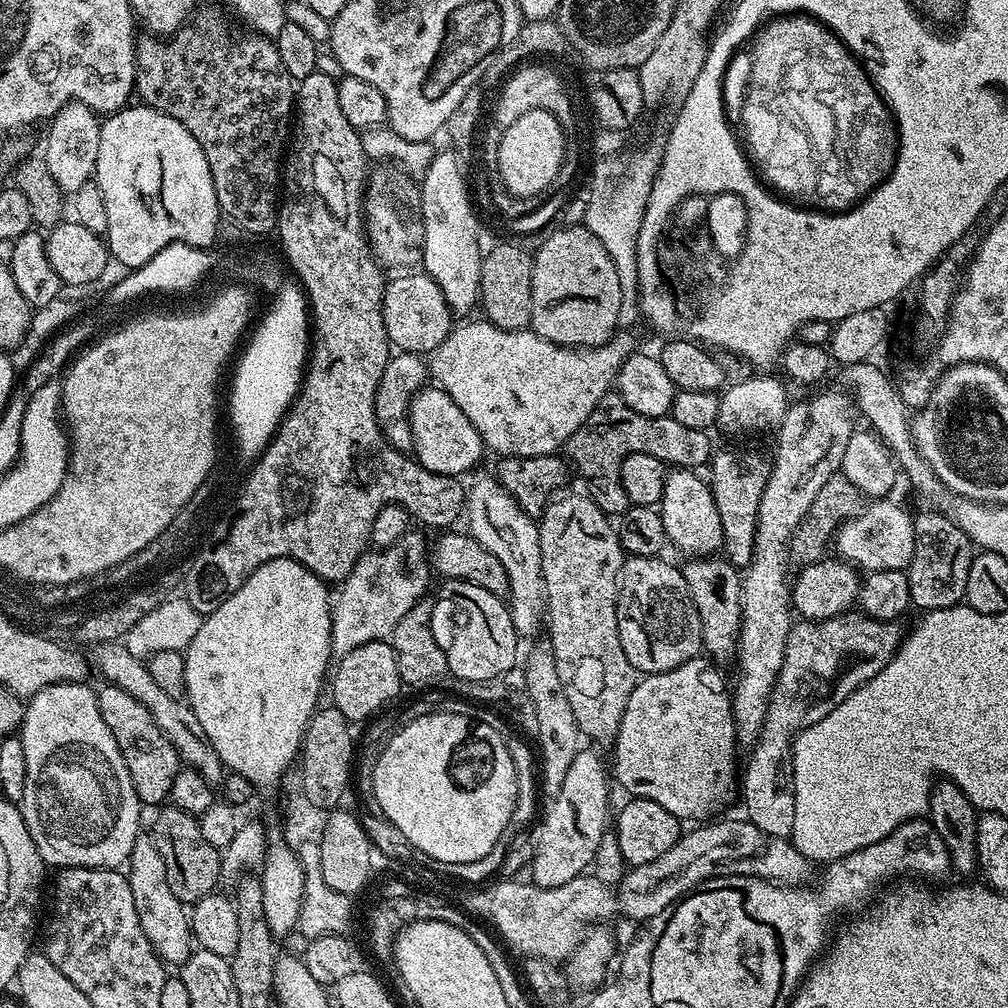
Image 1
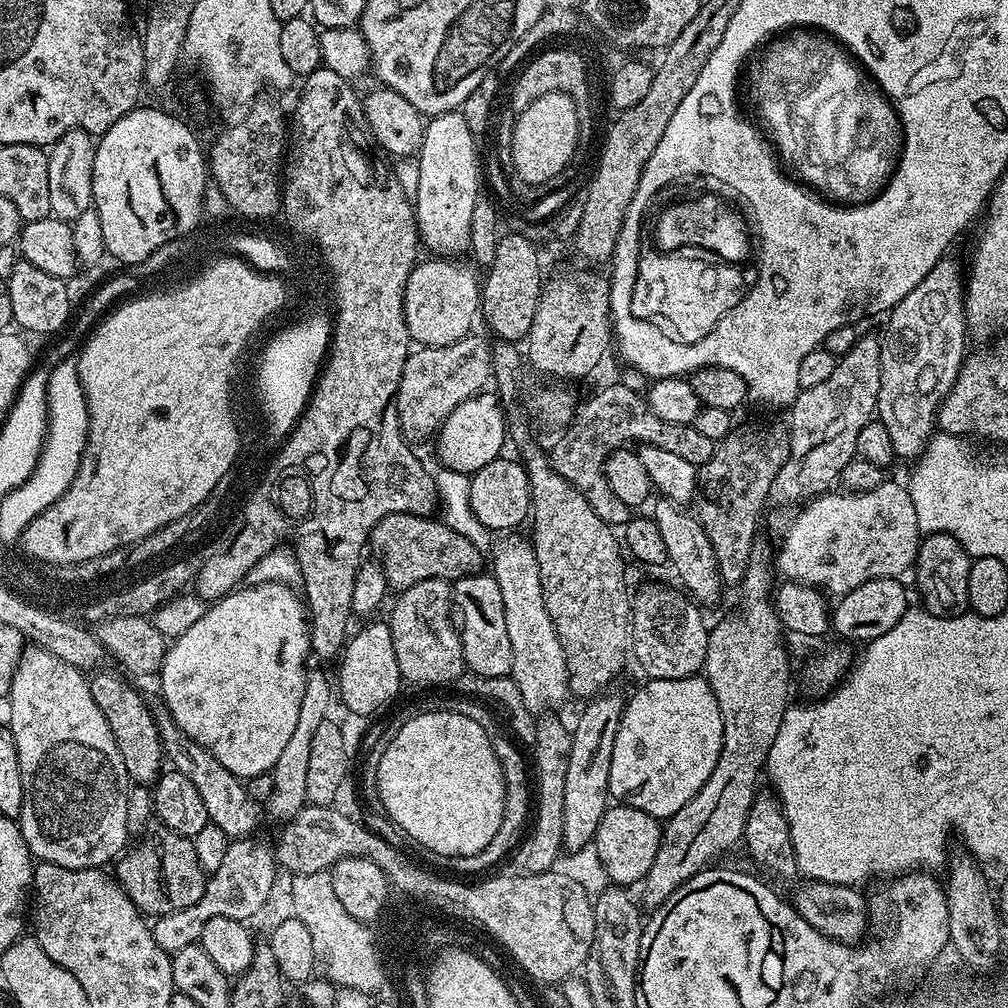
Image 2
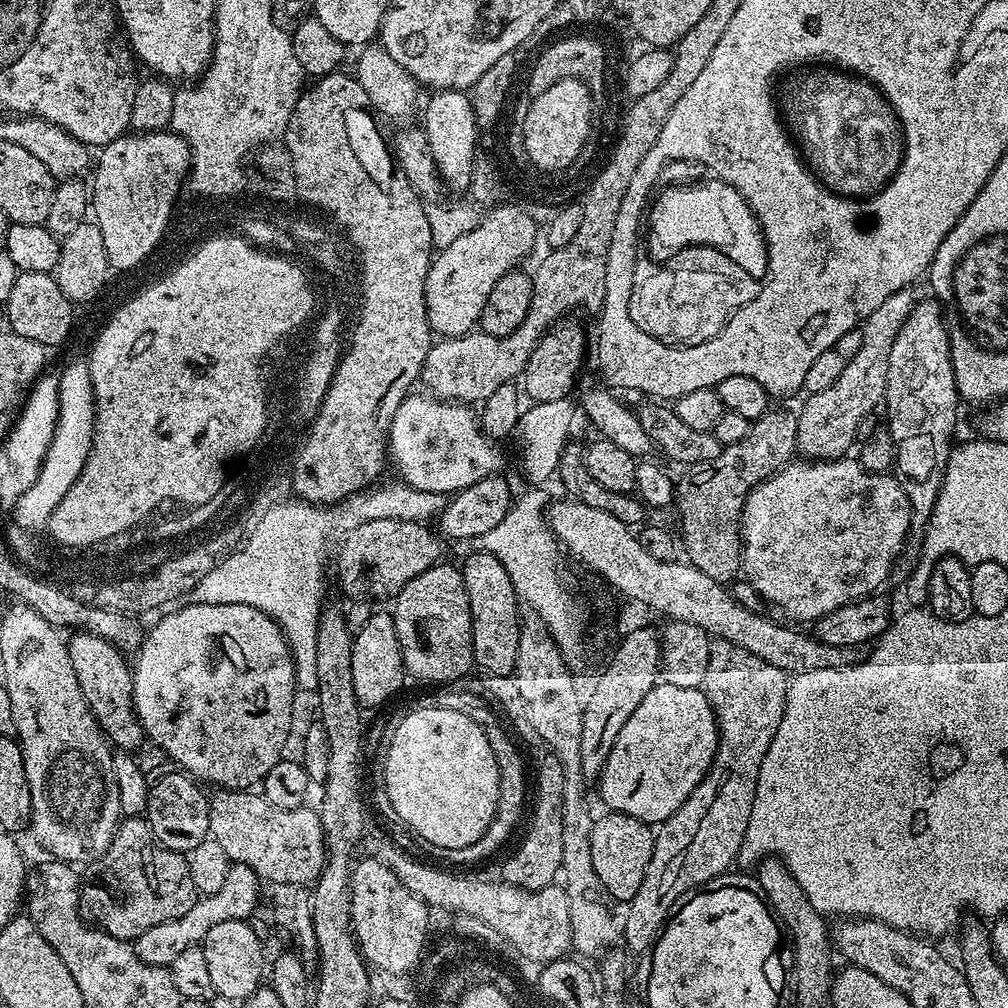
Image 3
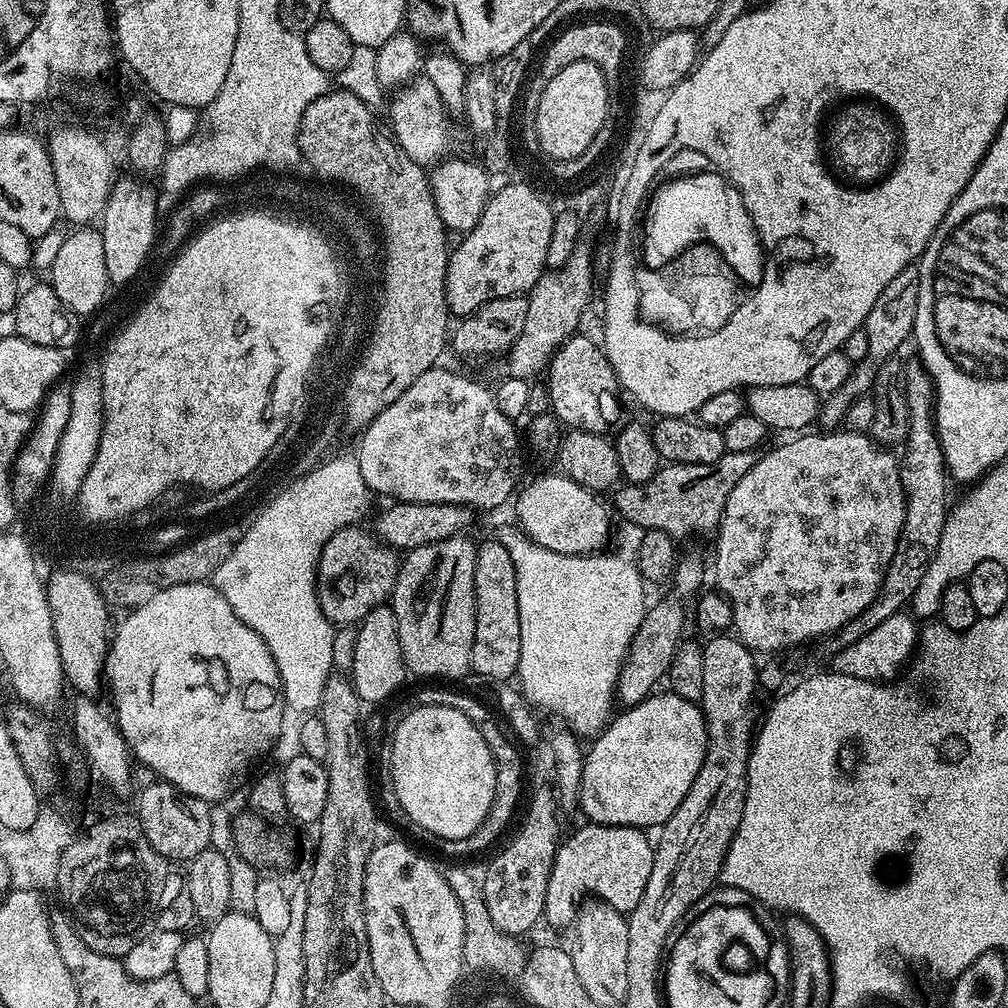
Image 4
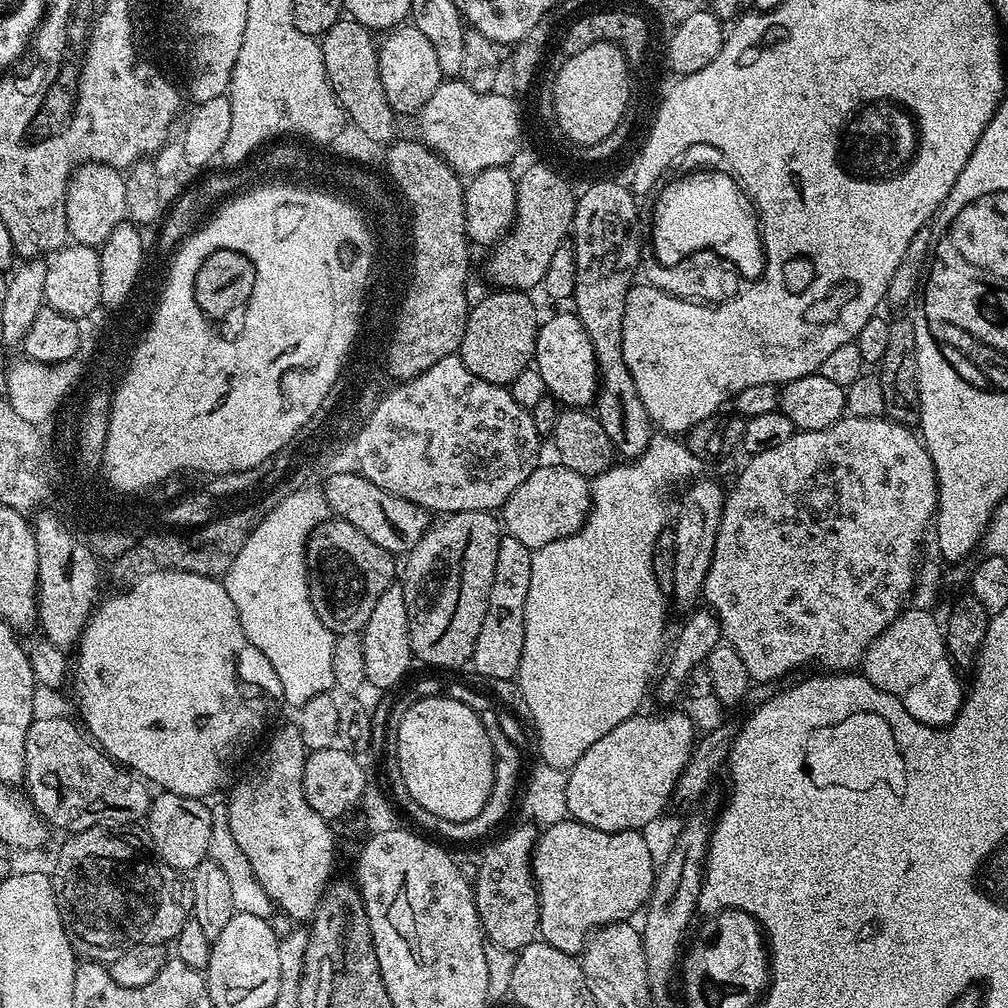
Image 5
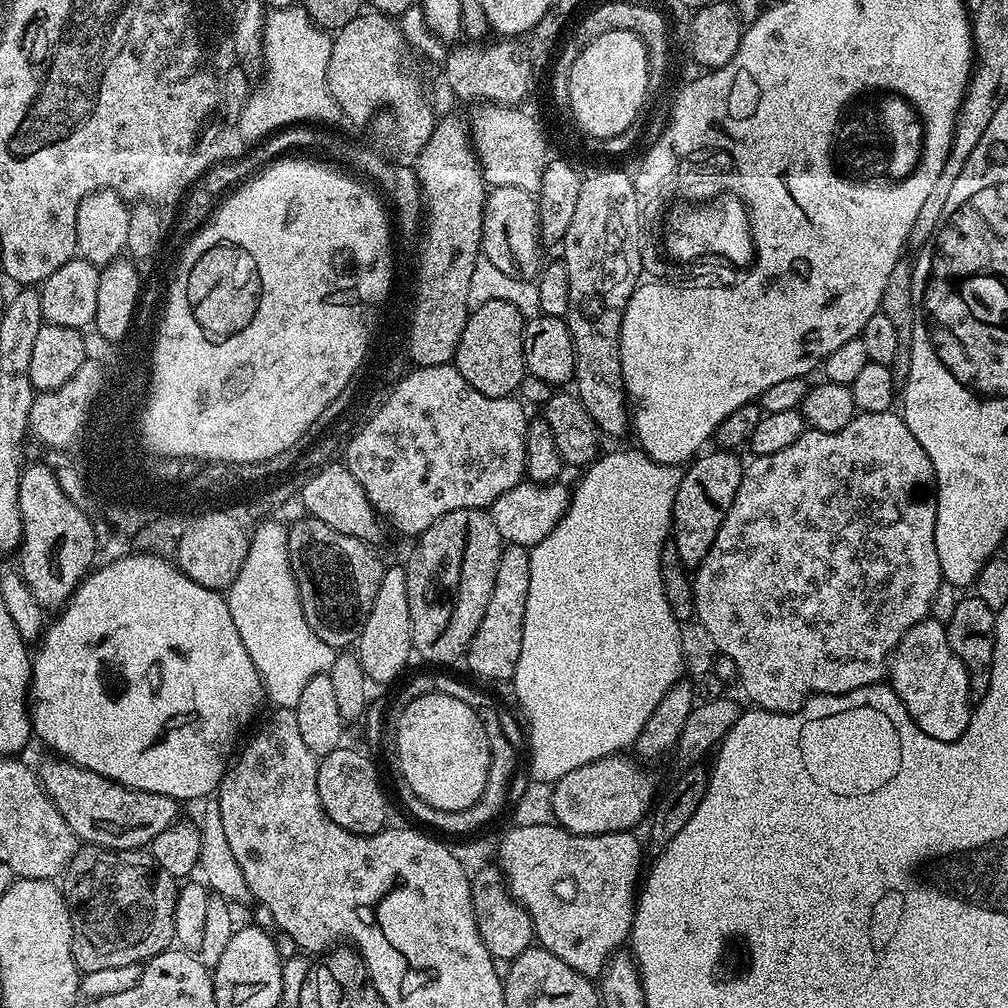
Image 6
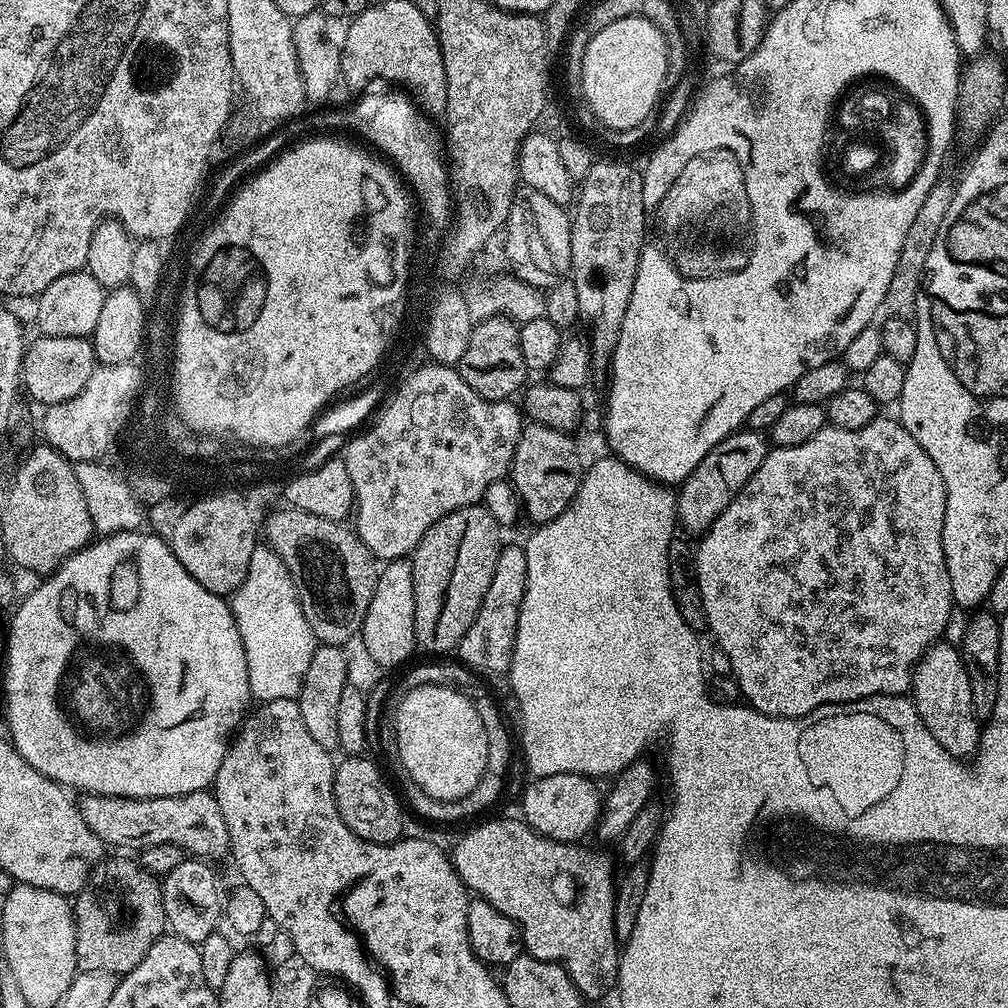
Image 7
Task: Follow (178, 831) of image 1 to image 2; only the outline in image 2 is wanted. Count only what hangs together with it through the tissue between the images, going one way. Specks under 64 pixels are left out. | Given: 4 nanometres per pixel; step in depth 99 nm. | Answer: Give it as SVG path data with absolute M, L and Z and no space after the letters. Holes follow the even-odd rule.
M161 827L159 830L144 832L135 842L137 842L136 845L133 843L115 861L114 876L141 913L147 914L150 910L154 910L154 918L158 918L158 910L162 910L162 916L169 916L171 912L176 912L176 906L170 906L170 900L172 900L172 904L181 904L185 908L194 906L194 902L198 902L198 898L202 898L206 873L198 862L198 854L194 854L191 837L173 832L167 827ZM158 831L161 836L164 836L164 874L160 872L160 864L156 858ZM168 880L172 880L172 898L168 892L168 888L170 888Z

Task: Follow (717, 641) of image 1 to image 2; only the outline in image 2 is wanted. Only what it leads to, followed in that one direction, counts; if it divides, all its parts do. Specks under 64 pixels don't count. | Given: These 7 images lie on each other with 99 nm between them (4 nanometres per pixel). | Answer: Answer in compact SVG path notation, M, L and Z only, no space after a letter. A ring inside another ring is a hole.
M663 498L657 499L657 501L656 505L654 505L655 503L651 505L653 508L650 516L655 520L658 530L662 533L670 568L676 571L677 578L684 583L683 591L690 594L693 601L705 600L708 604L714 603L720 596L722 583L714 546L707 538L706 530L703 529L699 519L692 512L688 513L687 507Z

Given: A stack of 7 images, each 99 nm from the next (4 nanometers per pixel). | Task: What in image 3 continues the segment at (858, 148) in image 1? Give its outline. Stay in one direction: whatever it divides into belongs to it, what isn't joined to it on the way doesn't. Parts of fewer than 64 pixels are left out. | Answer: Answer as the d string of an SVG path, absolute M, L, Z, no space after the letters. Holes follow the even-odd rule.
M812 66L792 75L787 77L789 80L784 84L782 116L809 169L829 193L836 196L875 196L885 185L882 178L864 182L864 176L858 174L858 164L854 164L850 158L854 154L852 148L858 150L858 136L886 134L896 138L902 131L896 111L884 93L875 84L832 66Z

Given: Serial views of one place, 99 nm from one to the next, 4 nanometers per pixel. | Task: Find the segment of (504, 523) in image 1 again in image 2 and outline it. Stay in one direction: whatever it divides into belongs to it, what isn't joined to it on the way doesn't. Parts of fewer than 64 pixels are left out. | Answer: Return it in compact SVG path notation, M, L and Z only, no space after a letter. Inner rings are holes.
M508 534L496 544L492 556L490 552L490 574L498 582L498 590L502 590L502 606L506 610L506 634L510 634L510 650L512 651L511 680L517 684L521 692L522 702L533 714L548 714L570 696L568 687L568 667L566 654L562 650L562 642L558 642L558 634L554 630L554 622L550 622L550 614L546 610L546 602L542 598L542 578L538 574L538 558L532 549L531 539L524 540L520 534Z

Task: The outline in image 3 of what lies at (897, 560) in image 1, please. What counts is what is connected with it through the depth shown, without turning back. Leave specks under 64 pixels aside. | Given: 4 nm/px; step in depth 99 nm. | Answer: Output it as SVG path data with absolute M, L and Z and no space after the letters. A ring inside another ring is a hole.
M841 458L839 460L814 460L811 462L800 462L804 464L796 464L797 462L789 462L785 464L783 468L779 471L773 473L771 477L760 482L759 485L749 494L749 496L745 500L744 509L741 512L741 522L740 522L740 534L741 534L741 542L743 544L743 567L742 567L742 576L743 579L747 580L748 584L754 588L761 595L762 599L765 602L765 605L777 608L778 611L781 612L783 619L788 622L796 622L792 620L810 620L809 622L817 622L822 619L824 615L830 614L831 611L835 610L835 608L846 606L848 603L854 603L856 600L860 600L866 596L871 596L873 593L877 591L876 588L880 583L883 582L884 579L888 576L888 571L892 568L892 563L896 560L896 555L899 554L900 551L904 548L904 539L909 539L910 531L909 528L911 526L911 508L910 502L907 501L907 496L902 490L902 486L899 482L897 482L895 475L885 474L882 472L867 472L865 468L859 462L859 459L852 458L852 460L848 460L849 458Z

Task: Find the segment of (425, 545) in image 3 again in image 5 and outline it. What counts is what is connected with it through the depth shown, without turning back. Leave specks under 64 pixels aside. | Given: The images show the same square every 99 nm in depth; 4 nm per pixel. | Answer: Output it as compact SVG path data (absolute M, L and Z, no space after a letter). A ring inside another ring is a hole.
M329 518L322 521L312 531L308 544L304 548L310 602L314 606L314 614L318 614L322 626L326 626L326 630L330 630L333 636L338 637L351 632L363 633L378 598L382 598L382 594L397 579L398 564L392 560L395 560L393 553L382 550L382 546L374 546L374 542L370 542L370 538L366 538L366 534L362 534L360 530L350 526L345 520Z

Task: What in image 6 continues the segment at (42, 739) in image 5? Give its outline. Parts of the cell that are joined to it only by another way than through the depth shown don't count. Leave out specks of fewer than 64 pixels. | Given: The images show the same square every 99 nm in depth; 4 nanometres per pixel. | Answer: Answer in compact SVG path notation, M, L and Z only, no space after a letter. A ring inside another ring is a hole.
M51 759L38 768L40 782L58 806L62 818L66 818L70 830L74 830L77 841L85 845L143 849L178 820L178 802L166 794L127 788L94 770L79 768L73 760Z

